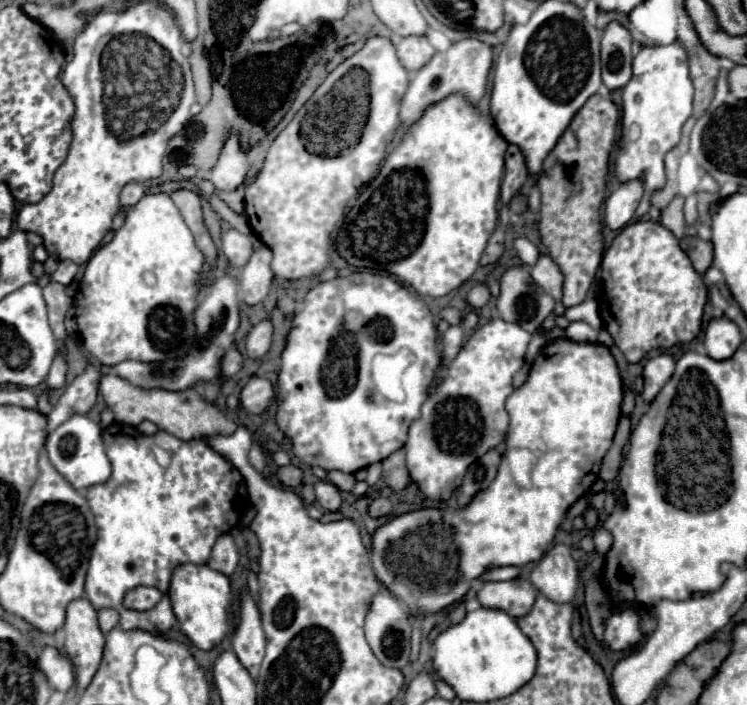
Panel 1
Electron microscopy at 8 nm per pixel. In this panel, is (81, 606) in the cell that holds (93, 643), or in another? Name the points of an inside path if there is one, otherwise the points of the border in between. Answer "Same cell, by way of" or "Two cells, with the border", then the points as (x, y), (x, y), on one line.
Same cell, by way of (80, 638), (73, 608)

